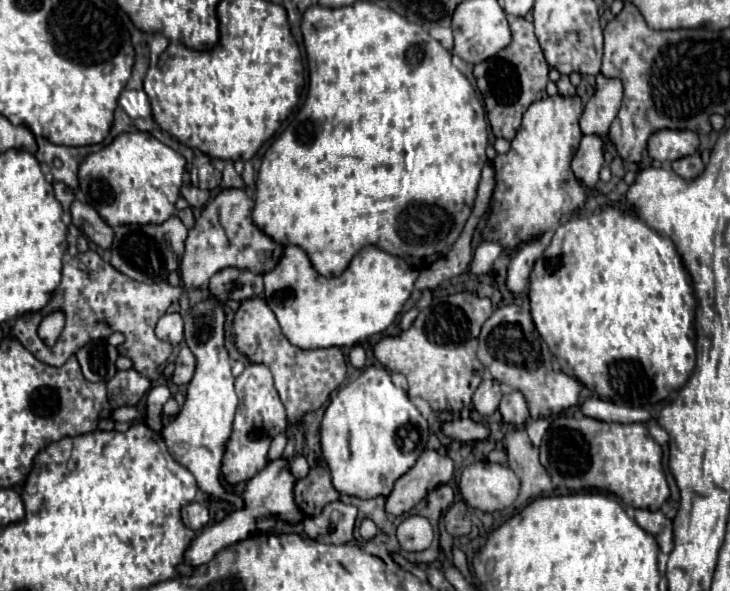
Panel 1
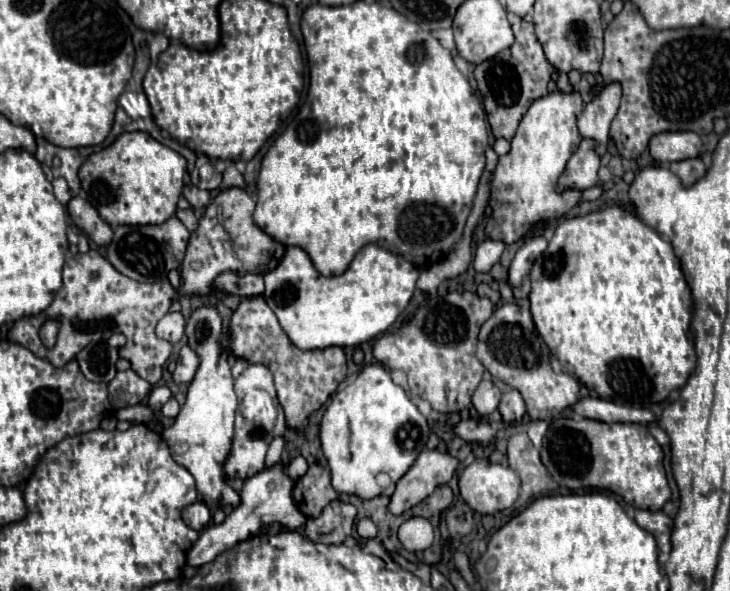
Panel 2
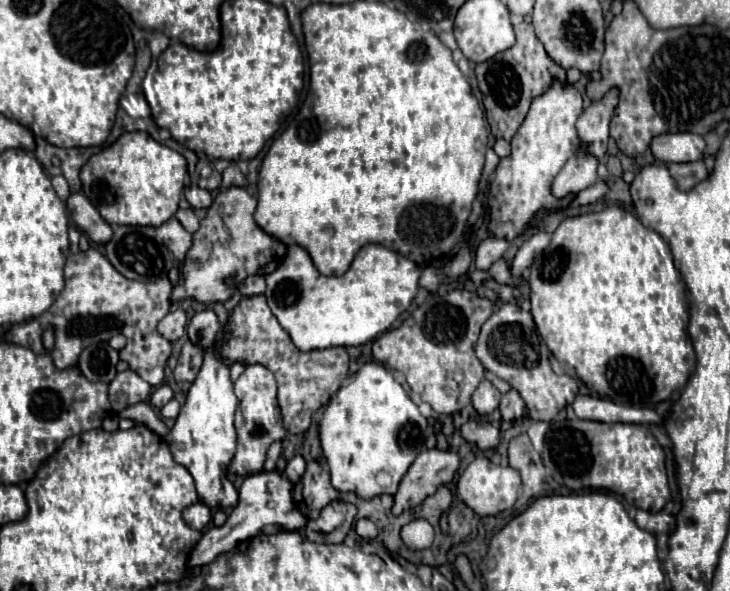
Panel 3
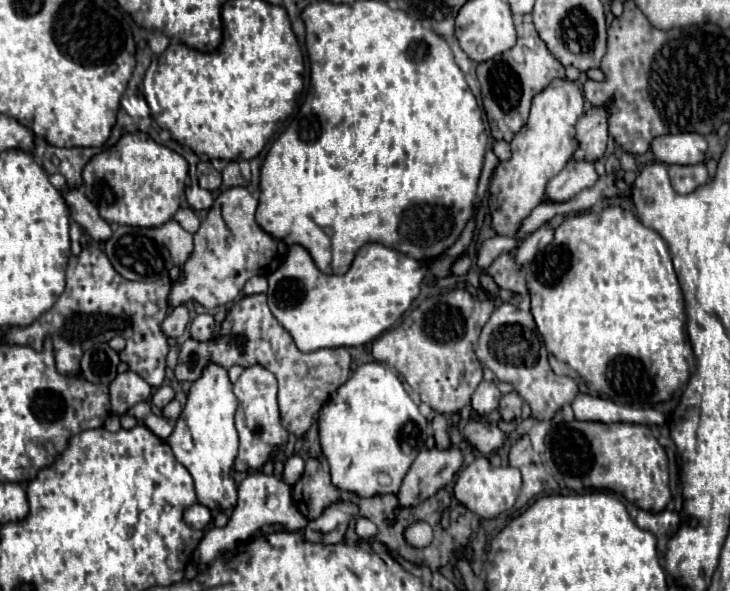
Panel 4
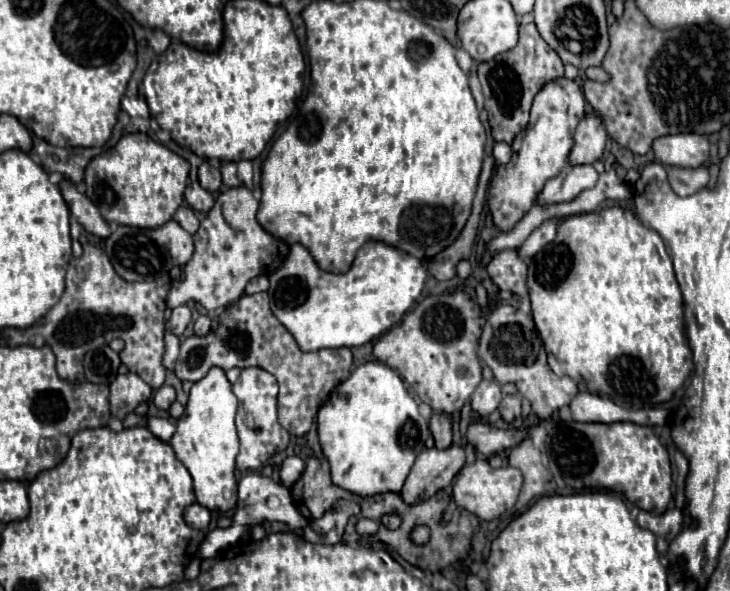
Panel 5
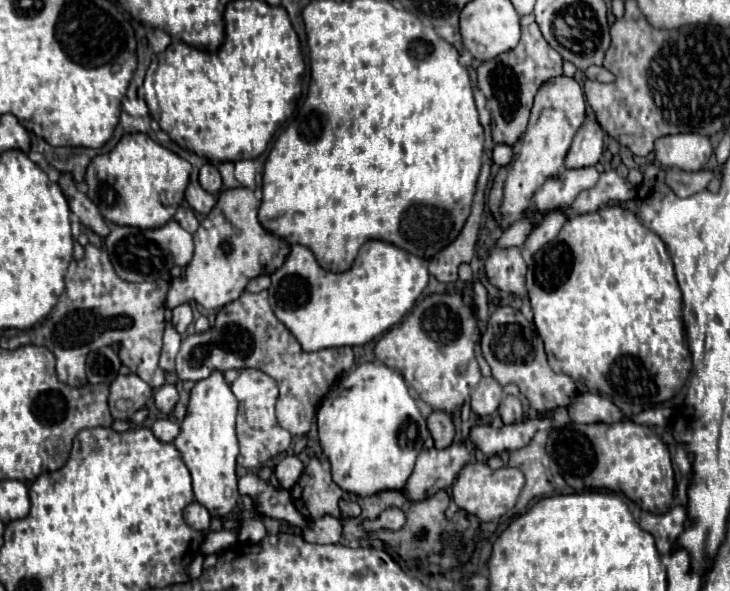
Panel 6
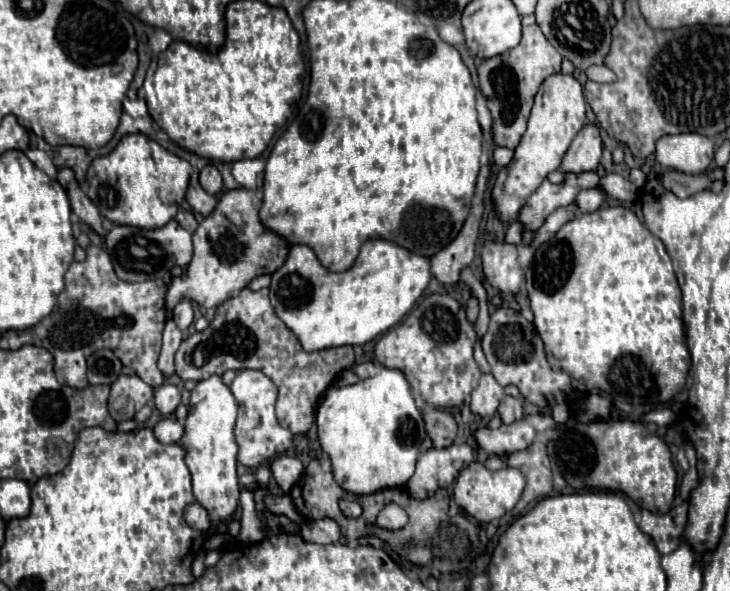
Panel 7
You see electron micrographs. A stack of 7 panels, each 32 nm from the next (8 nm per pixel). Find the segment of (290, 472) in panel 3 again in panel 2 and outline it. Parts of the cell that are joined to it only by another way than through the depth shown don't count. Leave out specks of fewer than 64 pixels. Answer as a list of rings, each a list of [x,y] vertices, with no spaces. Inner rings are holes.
[[[302,456],[292,458],[292,460],[290,460],[290,464],[288,464],[288,474],[290,474],[290,478],[292,478],[292,480],[302,478],[302,476],[306,474],[306,470],[308,470],[308,466],[306,466],[306,460],[304,460]]]

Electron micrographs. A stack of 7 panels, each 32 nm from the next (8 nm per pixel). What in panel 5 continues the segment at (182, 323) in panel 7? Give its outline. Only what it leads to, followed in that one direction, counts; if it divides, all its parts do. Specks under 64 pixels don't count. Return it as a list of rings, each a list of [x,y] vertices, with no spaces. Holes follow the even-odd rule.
[[[178,306],[172,310],[170,318],[166,320],[166,332],[172,332],[176,336],[182,336],[186,326],[190,324],[192,320],[192,314],[190,314],[190,308],[188,306]]]

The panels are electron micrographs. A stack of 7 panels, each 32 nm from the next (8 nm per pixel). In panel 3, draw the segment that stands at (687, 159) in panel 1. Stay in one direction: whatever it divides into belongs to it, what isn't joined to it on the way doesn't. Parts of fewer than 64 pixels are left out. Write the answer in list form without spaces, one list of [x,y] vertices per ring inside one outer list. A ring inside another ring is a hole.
[[[702,160],[688,162],[688,164],[670,164],[668,170],[674,176],[680,190],[690,190],[708,176],[708,170]]]

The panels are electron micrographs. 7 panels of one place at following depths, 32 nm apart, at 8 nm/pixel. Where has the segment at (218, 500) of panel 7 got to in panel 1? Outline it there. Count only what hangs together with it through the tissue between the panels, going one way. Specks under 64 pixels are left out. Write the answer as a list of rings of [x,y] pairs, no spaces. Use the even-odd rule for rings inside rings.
[[[224,268],[208,280],[204,286],[206,298],[198,304],[190,306],[188,316],[184,318],[184,338],[192,354],[196,356],[196,370],[188,384],[186,402],[178,416],[162,428],[162,438],[168,446],[168,452],[176,462],[186,466],[198,480],[202,492],[210,494],[214,500],[230,500],[236,508],[244,506],[244,500],[232,496],[228,488],[220,480],[220,464],[224,456],[224,444],[228,442],[234,412],[238,406],[238,398],[234,392],[234,376],[230,372],[230,356],[224,346],[224,320],[226,314],[222,312],[224,300],[246,300],[254,298],[264,290],[262,276],[242,270],[242,268]]]

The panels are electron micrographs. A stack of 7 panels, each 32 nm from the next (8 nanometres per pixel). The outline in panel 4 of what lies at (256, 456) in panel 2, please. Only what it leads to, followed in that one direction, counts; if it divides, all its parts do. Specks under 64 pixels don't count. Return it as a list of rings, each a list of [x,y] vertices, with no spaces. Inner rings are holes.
[[[258,364],[246,368],[234,384],[234,394],[238,398],[236,430],[238,430],[238,438],[240,438],[238,456],[234,460],[236,472],[260,470],[266,464],[272,446],[282,446],[288,440],[288,432],[280,424],[276,390],[278,390],[278,386],[276,386],[276,378],[272,376],[272,372],[268,372],[264,366],[258,366]]]

